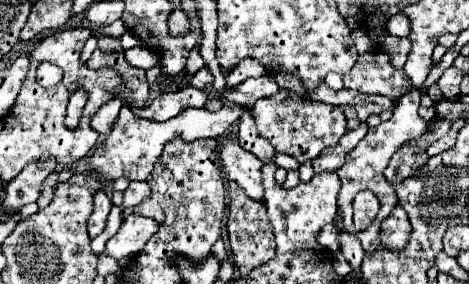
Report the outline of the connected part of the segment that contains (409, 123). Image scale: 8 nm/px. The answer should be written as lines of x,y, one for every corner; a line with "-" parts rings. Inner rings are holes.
411,89
407,95
403,95
403,97
397,101
397,107
395,107
391,119
385,121
385,123
381,123
379,127
369,127
367,135
357,143
357,147
347,153
345,165
343,165
341,169
337,169
337,175
339,175
339,179
341,179
341,193
339,193
337,203
339,203
341,215
343,215
343,227
345,227
347,233
355,235
355,237
361,241
361,245
363,245
363,249
365,249
367,255
371,255
373,251
377,251
377,247
381,245
381,241
379,241
381,221
387,219
387,215
389,215
389,213
397,207
397,203
399,203
399,201
397,201
397,195
395,195
395,189
393,189
393,183
389,183
389,181
385,179
385,175
383,175
385,167
389,165
391,155
393,155
403,143
407,143
407,141
411,141
411,139
417,139
417,137
425,135
427,131
431,131
431,129
429,129
429,121
421,119
419,113
417,113
417,109
419,109
419,99
421,99
421,95
419,95
417,89
-
361,189
373,191
373,193
377,195
379,203
381,203
381,209
379,209
379,215
377,215
377,219
373,221
373,225
371,225
369,229
365,229
365,231
355,231
353,221
351,221
351,217
353,217
351,201
353,201
355,193
361,191

